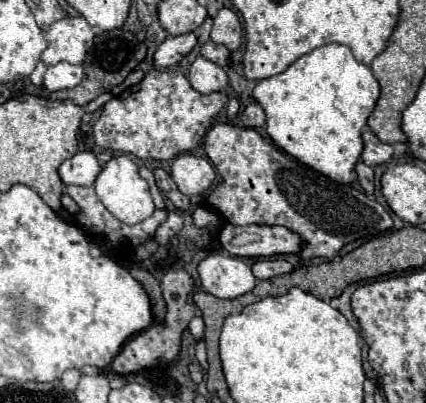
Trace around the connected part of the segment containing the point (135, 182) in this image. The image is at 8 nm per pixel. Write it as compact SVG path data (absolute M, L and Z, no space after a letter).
M113 155L101 169L101 173L97 175L97 181L93 185L97 197L101 199L101 203L119 219L125 221L127 225L135 225L141 223L143 219L147 219L153 209L153 197L149 193L149 185L147 181L139 175L139 167L137 163L129 157L129 155Z

